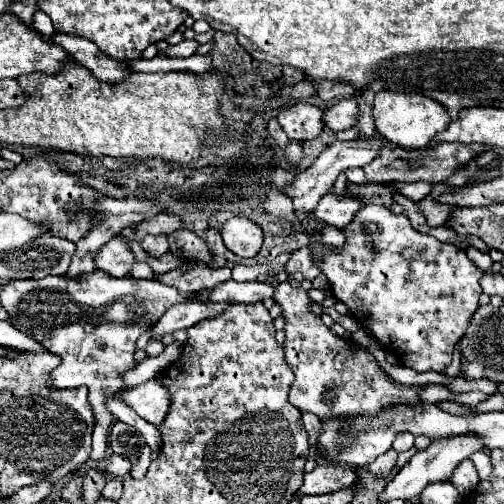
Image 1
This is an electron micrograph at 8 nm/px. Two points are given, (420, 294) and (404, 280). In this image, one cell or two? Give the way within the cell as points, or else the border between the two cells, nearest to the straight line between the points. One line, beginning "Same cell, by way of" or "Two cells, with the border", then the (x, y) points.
Same cell, by way of (402, 293)

